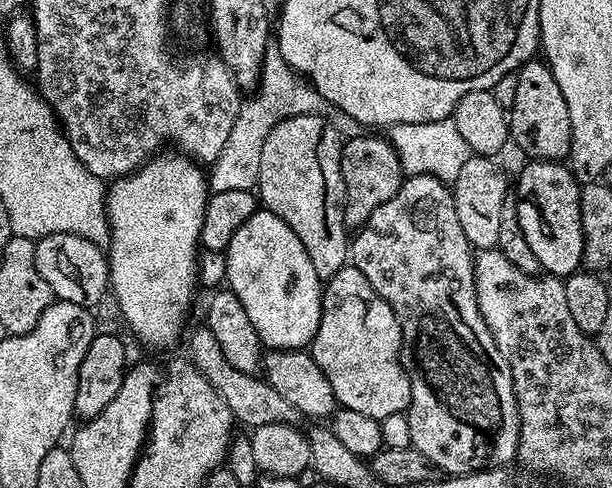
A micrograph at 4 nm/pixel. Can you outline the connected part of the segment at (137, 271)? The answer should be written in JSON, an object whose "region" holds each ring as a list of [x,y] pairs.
{"region":[[[177,151],[159,152],[130,176],[117,178],[107,188],[106,214],[110,220],[108,289],[118,305],[121,320],[126,320],[125,328],[143,346],[166,349],[181,335],[182,328],[183,333],[187,328],[186,316],[190,313],[194,289],[198,285],[200,227],[204,227],[207,196],[208,177],[203,166]]]}

